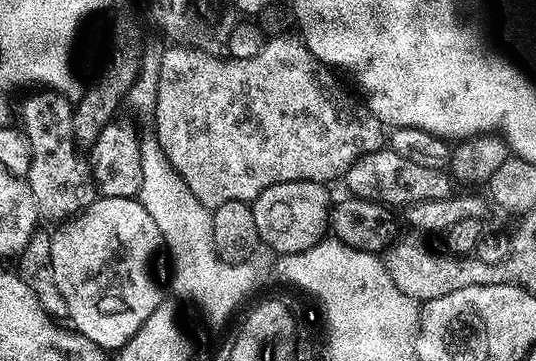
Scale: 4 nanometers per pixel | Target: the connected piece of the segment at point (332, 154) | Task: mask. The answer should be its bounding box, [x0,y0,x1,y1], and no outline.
[153,34,385,209]

